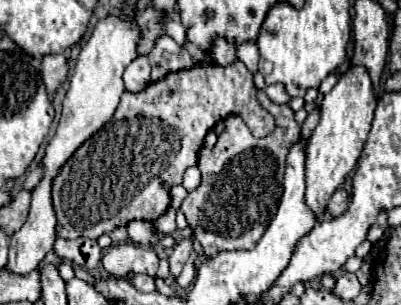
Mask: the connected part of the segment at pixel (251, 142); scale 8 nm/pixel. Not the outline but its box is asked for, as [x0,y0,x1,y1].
[180,90,300,258]

